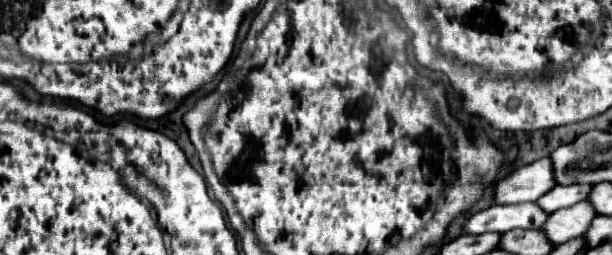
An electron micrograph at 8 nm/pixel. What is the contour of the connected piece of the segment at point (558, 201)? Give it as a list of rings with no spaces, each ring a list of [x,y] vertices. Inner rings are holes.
[[[586,184],[556,186],[554,190],[550,190],[548,194],[544,194],[544,196],[538,200],[538,206],[540,206],[542,210],[546,210],[548,214],[552,214],[554,210],[568,208],[568,206],[574,206],[576,202],[588,200],[590,190],[592,190],[592,186],[586,186]]]

